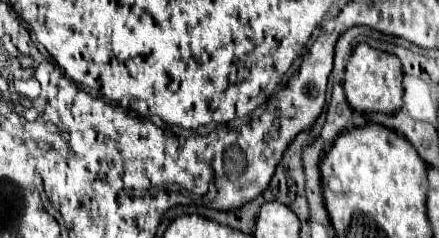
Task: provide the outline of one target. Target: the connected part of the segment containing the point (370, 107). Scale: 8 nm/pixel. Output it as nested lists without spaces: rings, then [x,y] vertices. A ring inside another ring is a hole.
[[[359,43],[347,63],[343,89],[347,103],[361,113],[395,113],[403,97],[403,67],[395,55],[377,51],[367,43]]]

